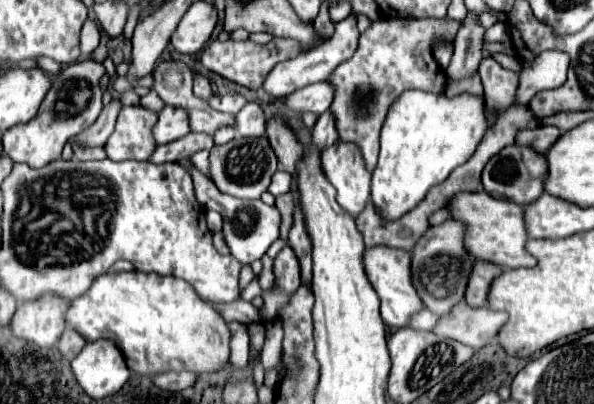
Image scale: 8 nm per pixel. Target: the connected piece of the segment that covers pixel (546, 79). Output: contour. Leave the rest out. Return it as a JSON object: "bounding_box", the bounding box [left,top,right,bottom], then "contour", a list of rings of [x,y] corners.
{"bounding_box":[514,52,570,104],"contour":[[[542,52],[534,62],[522,64],[522,80],[516,90],[514,104],[528,104],[530,98],[548,88],[560,88],[566,82],[566,72],[570,66],[570,56],[564,52]]]}

